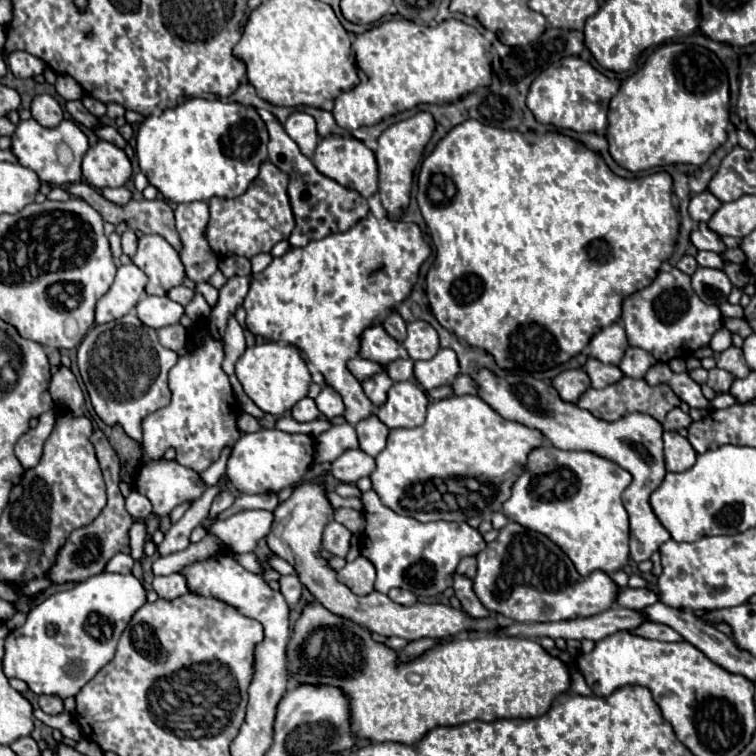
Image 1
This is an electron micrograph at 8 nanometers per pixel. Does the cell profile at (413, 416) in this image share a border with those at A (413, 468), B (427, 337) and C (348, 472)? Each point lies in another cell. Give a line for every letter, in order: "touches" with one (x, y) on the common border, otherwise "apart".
A: touches (415, 426)
B: apart
C: apart

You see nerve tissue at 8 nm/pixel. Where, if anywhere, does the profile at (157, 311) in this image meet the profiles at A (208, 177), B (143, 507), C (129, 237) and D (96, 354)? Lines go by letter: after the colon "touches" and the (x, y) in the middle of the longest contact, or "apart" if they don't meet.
A: apart
B: apart
C: apart
D: touches (142, 321)

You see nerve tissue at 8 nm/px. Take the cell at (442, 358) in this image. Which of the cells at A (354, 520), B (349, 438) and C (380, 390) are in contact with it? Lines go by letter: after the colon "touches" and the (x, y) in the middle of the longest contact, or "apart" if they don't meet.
A: apart
B: apart
C: apart

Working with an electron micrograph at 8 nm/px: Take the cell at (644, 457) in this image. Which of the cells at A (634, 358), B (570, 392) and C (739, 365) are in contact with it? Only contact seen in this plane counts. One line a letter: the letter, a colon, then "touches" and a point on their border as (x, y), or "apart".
A: apart
B: touches (560, 395)
C: apart

